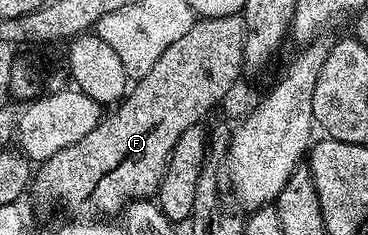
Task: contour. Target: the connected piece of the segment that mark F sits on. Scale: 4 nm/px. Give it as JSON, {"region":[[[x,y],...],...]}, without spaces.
{"region":[[[243,16],[197,19],[182,39],[170,43],[170,47],[162,51],[158,63],[129,88],[124,100],[90,131],[90,135],[39,162],[30,185],[31,192],[36,192],[44,205],[61,205],[72,219],[108,219],[113,216],[111,213],[119,214],[132,201],[151,198],[162,183],[162,175],[166,175],[174,143],[178,143],[182,131],[200,125],[203,117],[235,87],[240,72],[245,72],[245,43]]]}

